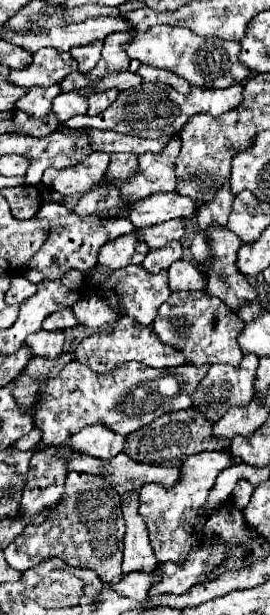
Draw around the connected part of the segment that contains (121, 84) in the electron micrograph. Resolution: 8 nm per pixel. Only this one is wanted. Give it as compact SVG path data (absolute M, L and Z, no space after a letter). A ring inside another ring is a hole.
M125 70L125 72L117 72L117 74L111 74L111 76L103 78L103 80L99 80L93 86L93 92L101 92L101 90L107 90L107 88L117 88L117 90L137 88L141 82L143 82L143 78L139 74L133 74L133 72Z

